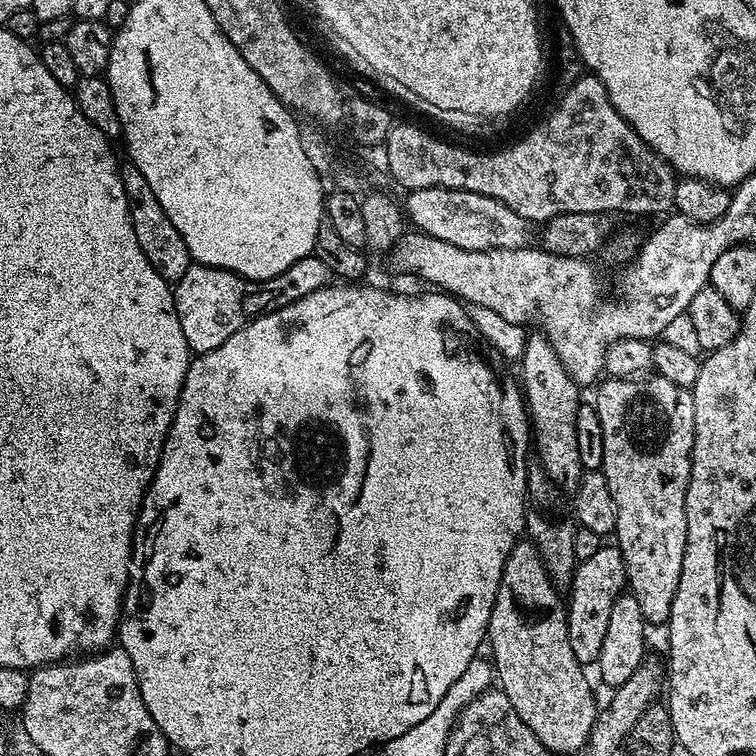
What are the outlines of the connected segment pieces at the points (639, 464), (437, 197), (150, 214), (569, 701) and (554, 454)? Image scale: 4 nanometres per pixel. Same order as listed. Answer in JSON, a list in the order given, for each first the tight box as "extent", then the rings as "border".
[{"extent":[594,374,694,626],"border":[[[655,374],[647,378],[608,378],[605,381],[596,392],[594,407],[598,422],[602,422],[606,449],[602,471],[606,482],[610,482],[610,494],[614,494],[614,502],[618,506],[614,540],[624,559],[627,591],[638,598],[638,610],[642,610],[649,625],[664,626],[674,606],[674,594],[678,594],[678,578],[682,576],[682,558],[686,546],[684,495],[690,482],[694,446],[694,398],[689,389],[674,386],[674,382],[666,382],[666,378]]]},{"extent":[404,187,529,252],"border":[[[446,187],[417,188],[407,196],[407,200],[404,200],[406,216],[417,231],[467,252],[483,252],[491,248],[518,249],[529,243],[529,221],[500,200],[474,194],[473,191],[450,190]]]},{"extent":[120,162,193,282],"border":[[[124,162],[120,165],[120,177],[122,186],[126,190],[126,202],[130,210],[130,222],[134,226],[134,238],[138,238],[138,246],[142,246],[142,254],[146,254],[146,262],[162,274],[162,278],[169,282],[175,282],[186,274],[189,264],[193,263],[193,258],[186,250],[186,242],[182,242],[182,234],[178,234],[174,222],[170,222],[170,217],[166,210],[162,210],[162,202],[154,198],[154,190],[150,190],[150,182],[142,178],[142,170],[134,166],[131,162]]]},{"extent":[487,542,598,754],"border":[[[518,542],[508,552],[502,582],[488,623],[487,643],[492,643],[490,660],[494,665],[498,688],[510,700],[518,717],[530,726],[538,740],[553,754],[576,752],[591,741],[598,719],[598,707],[592,697],[592,684],[588,681],[585,665],[574,658],[568,633],[568,610],[561,593],[548,577],[546,566],[538,550],[530,542]]]},{"extent":[522,334,582,493],"border":[[[532,334],[527,337],[522,361],[524,361],[522,391],[530,415],[530,426],[534,431],[534,452],[535,455],[536,452],[540,455],[539,467],[544,469],[544,473],[556,484],[561,493],[575,493],[582,475],[580,459],[578,458],[578,410],[582,403],[581,385],[576,384],[572,375],[566,370],[566,366],[562,366],[562,358],[558,358],[554,346],[543,334],[537,334],[537,336]]]}]

